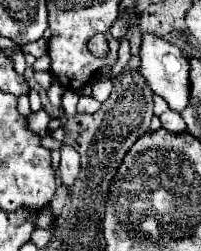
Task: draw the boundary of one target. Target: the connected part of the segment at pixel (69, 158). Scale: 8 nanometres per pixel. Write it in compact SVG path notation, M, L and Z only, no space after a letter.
M61 146L61 166L59 176L67 188L73 186L75 178L79 174L79 154L71 146Z

